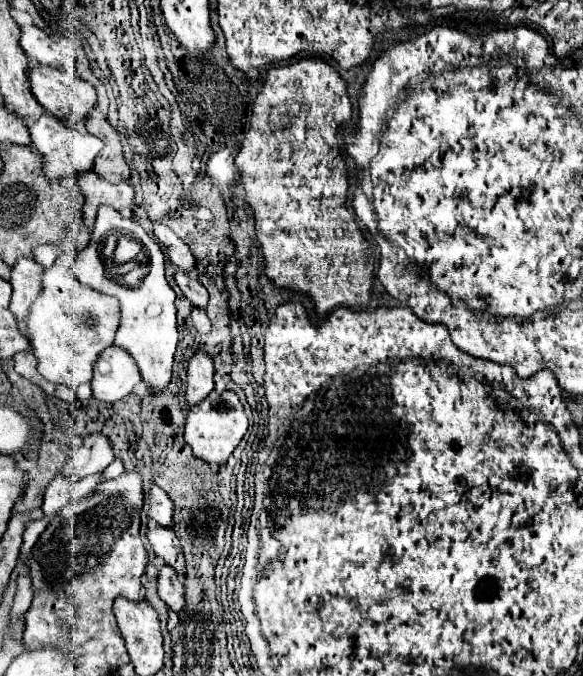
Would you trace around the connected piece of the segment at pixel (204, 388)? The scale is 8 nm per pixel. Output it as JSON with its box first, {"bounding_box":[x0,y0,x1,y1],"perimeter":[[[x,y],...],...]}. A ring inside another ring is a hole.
{"bounding_box":[186,351,214,409],"perimeter":[[[196,351],[188,365],[188,383],[186,383],[186,405],[188,409],[202,403],[208,393],[214,389],[214,367],[212,359],[204,351]]]}

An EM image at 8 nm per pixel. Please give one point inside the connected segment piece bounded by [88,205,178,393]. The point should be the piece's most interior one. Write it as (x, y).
(147, 330)

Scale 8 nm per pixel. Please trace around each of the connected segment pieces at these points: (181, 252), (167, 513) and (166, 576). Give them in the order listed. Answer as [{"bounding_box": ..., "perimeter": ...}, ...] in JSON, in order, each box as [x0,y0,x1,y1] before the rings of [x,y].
[{"bounding_box":[154,223,196,273],"perimeter":[[[164,223],[154,225],[154,237],[158,239],[158,243],[162,243],[166,247],[170,261],[174,265],[178,265],[180,271],[188,273],[196,265],[196,259],[194,259],[190,247],[172,229],[168,229]]]},{"bounding_box":[148,483,174,527],"perimeter":[[[154,483],[150,487],[150,491],[148,491],[148,497],[150,497],[148,517],[154,519],[156,523],[164,525],[164,527],[170,527],[172,525],[172,511],[174,511],[174,505],[172,505],[170,497]]]},{"bounding_box":[156,565,184,613],"perimeter":[[[162,565],[156,577],[156,589],[158,589],[158,597],[176,613],[180,613],[184,609],[184,585],[180,581],[180,575],[170,567],[170,565]]]}]

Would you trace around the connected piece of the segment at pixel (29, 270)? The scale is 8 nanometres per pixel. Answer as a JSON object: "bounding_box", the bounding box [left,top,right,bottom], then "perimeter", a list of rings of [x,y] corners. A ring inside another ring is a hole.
{"bounding_box":[10,257,42,331],"perimeter":[[[20,257],[10,273],[10,285],[12,285],[12,301],[10,311],[14,313],[20,329],[24,331],[26,321],[26,309],[30,307],[30,301],[38,295],[40,279],[42,279],[42,265],[38,265],[30,257]]]}

